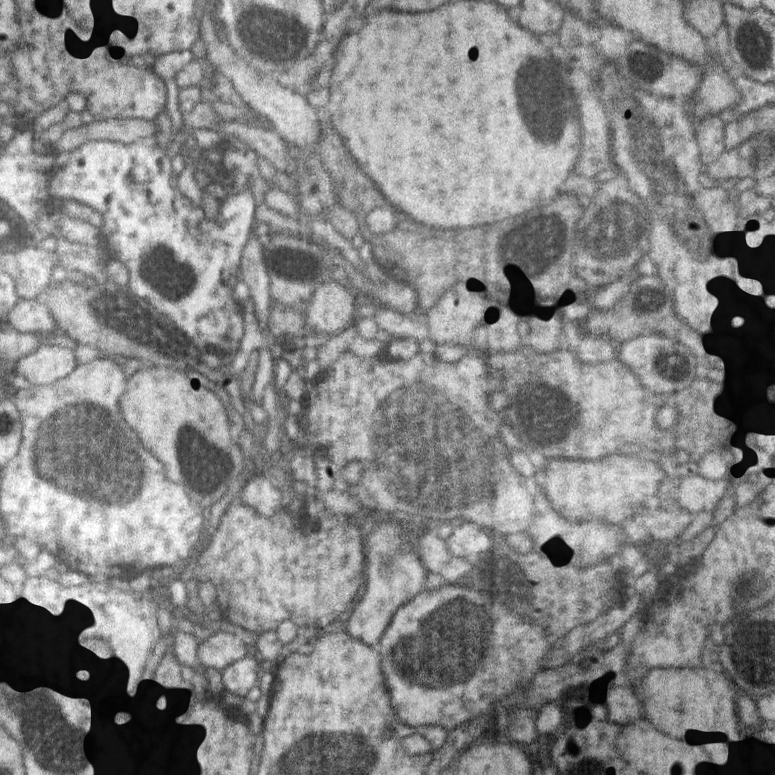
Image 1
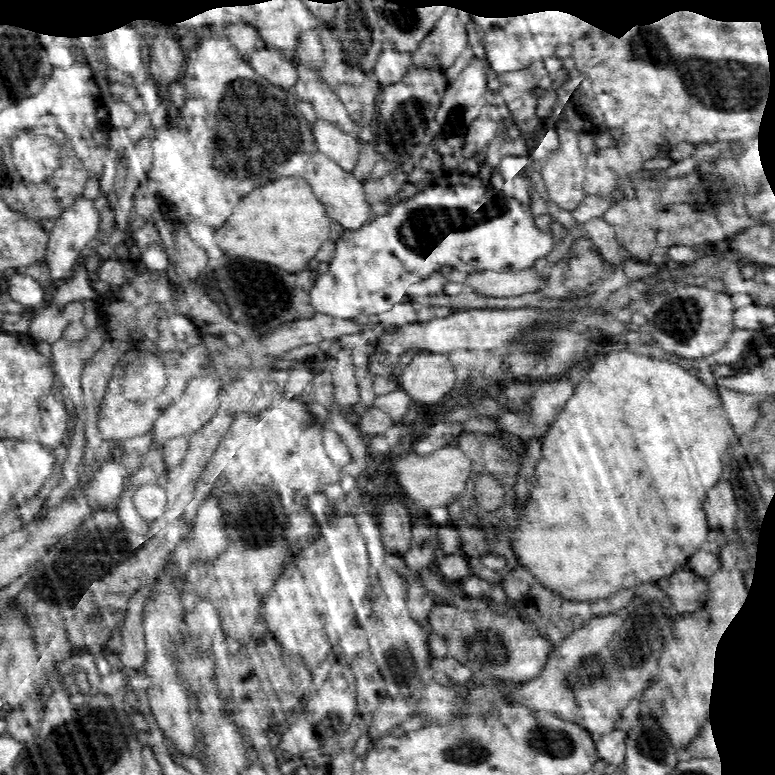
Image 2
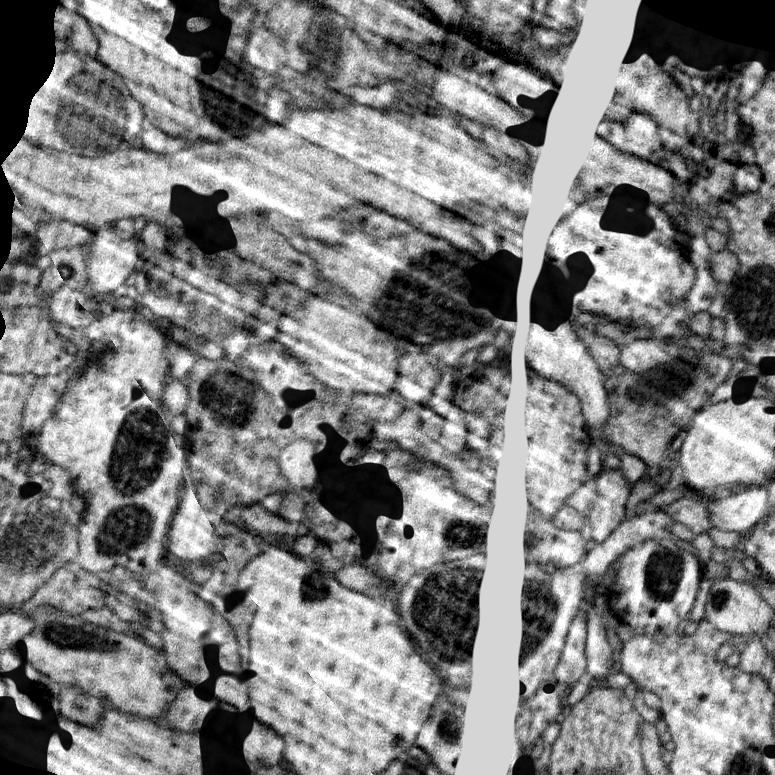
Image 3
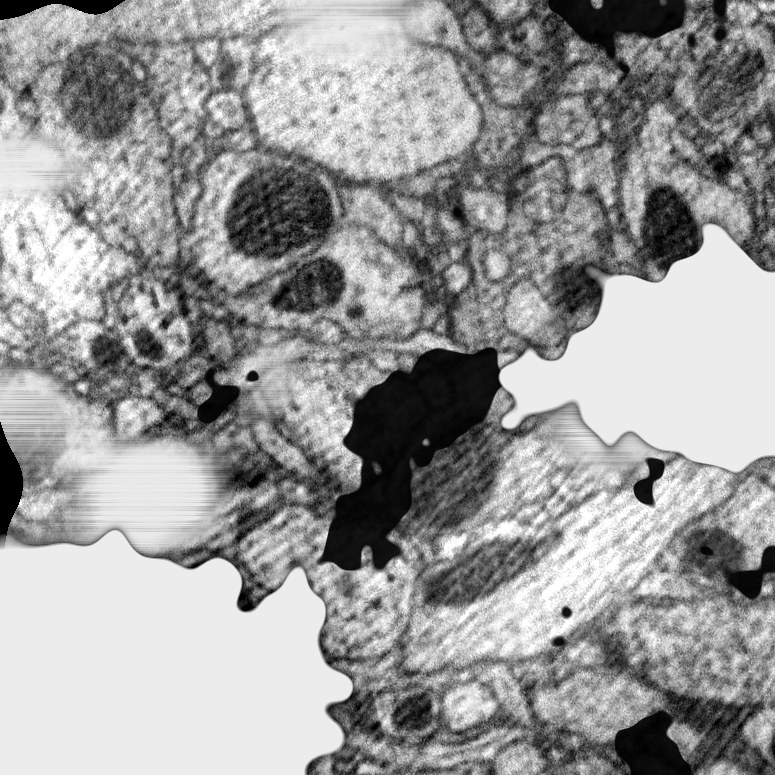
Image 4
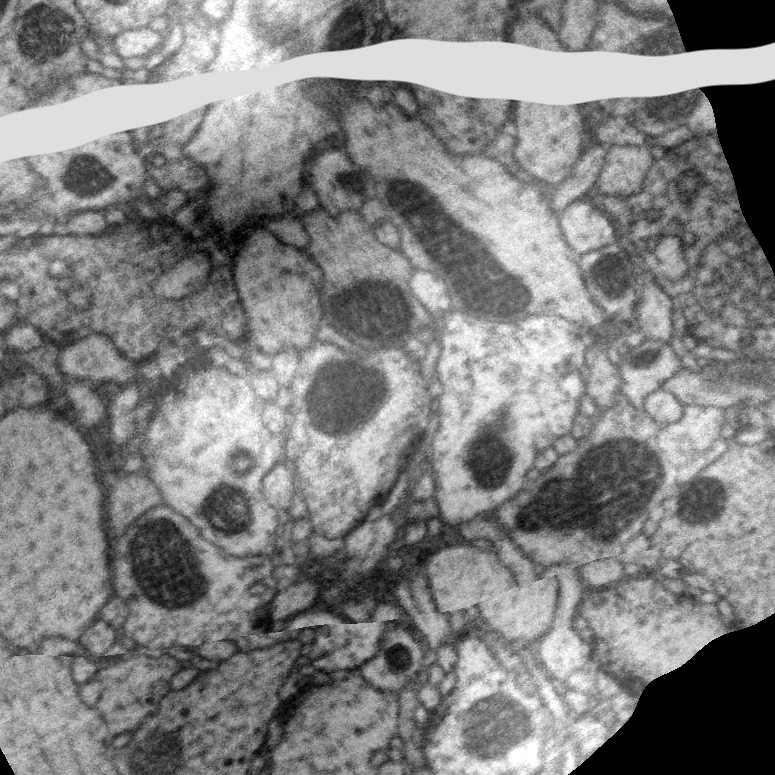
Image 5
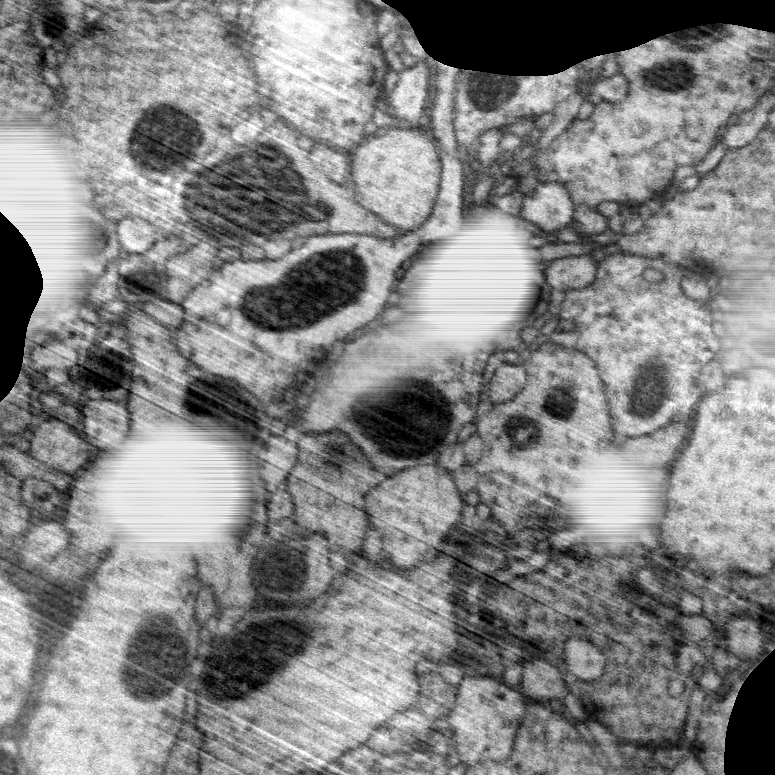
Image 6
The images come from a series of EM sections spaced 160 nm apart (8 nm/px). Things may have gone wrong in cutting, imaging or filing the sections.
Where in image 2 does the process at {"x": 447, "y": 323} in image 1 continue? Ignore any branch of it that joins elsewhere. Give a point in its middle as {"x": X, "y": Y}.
{"x": 434, "y": 481}

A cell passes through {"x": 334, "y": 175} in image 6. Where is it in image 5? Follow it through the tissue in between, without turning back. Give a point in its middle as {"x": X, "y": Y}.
{"x": 597, "y": 573}

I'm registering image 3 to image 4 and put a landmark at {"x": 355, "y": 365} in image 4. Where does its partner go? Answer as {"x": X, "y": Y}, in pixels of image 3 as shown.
{"x": 480, "y": 449}

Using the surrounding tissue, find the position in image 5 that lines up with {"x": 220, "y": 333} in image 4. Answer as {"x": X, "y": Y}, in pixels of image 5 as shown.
{"x": 304, "y": 576}

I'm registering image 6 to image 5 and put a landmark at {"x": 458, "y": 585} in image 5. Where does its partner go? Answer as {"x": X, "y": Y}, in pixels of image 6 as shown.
{"x": 411, "y": 202}

